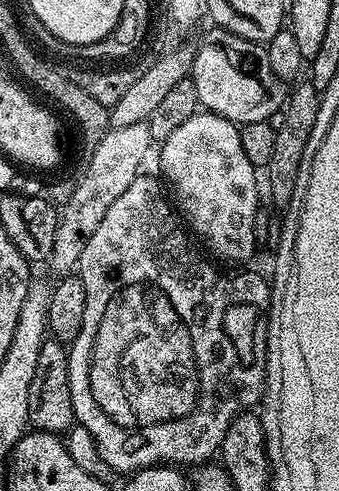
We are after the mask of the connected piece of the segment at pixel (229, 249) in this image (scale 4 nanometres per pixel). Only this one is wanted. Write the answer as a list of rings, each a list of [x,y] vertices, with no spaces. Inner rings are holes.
[[[197,112],[193,116],[189,116],[189,120],[185,120],[185,124],[181,124],[181,128],[174,130],[167,139],[161,143],[158,147],[159,150],[159,166],[163,169],[161,178],[168,187],[171,186],[175,189],[175,194],[179,197],[178,209],[191,217],[190,229],[203,237],[203,242],[216,254],[219,258],[224,258],[227,262],[247,262],[254,254],[257,254],[257,249],[254,242],[253,228],[254,228],[254,213],[261,208],[261,202],[259,202],[259,186],[255,183],[255,174],[257,174],[257,168],[253,164],[249,164],[248,158],[245,156],[245,151],[241,149],[241,136],[239,135],[239,126],[236,123],[229,121],[227,118],[222,118],[216,114],[210,112]]]

